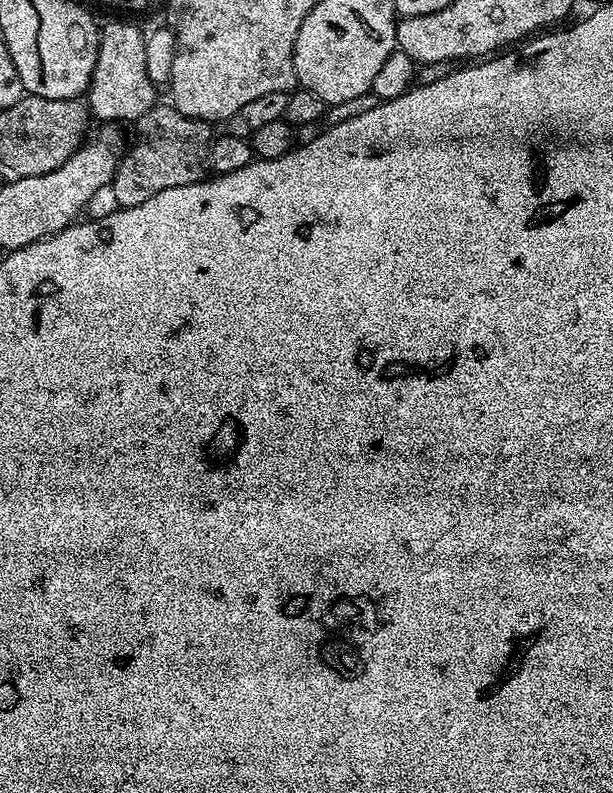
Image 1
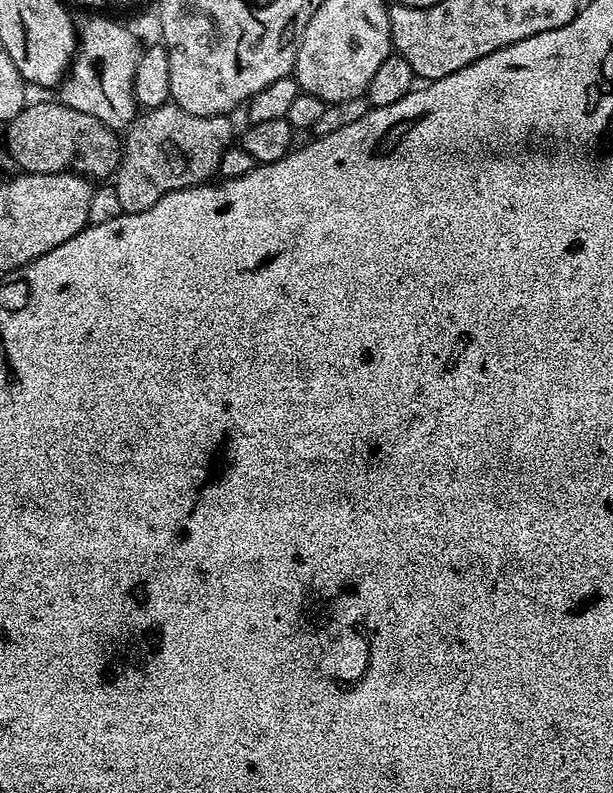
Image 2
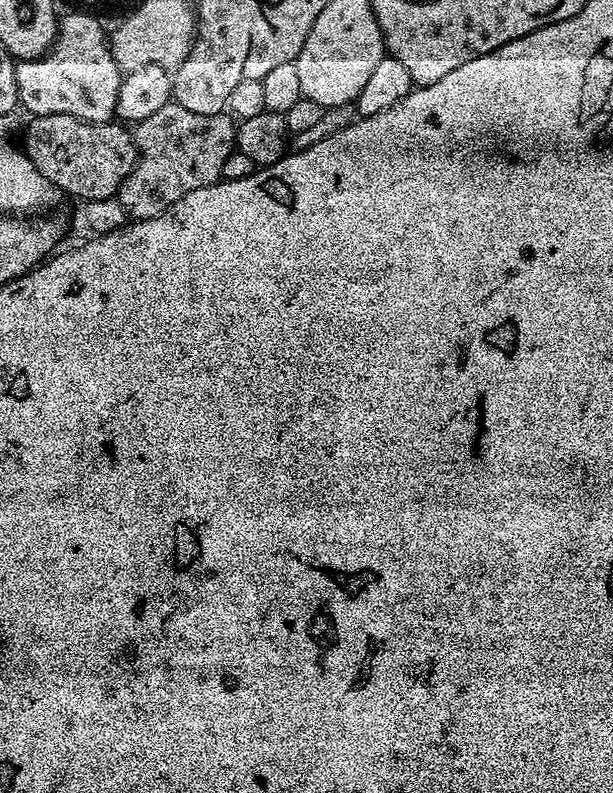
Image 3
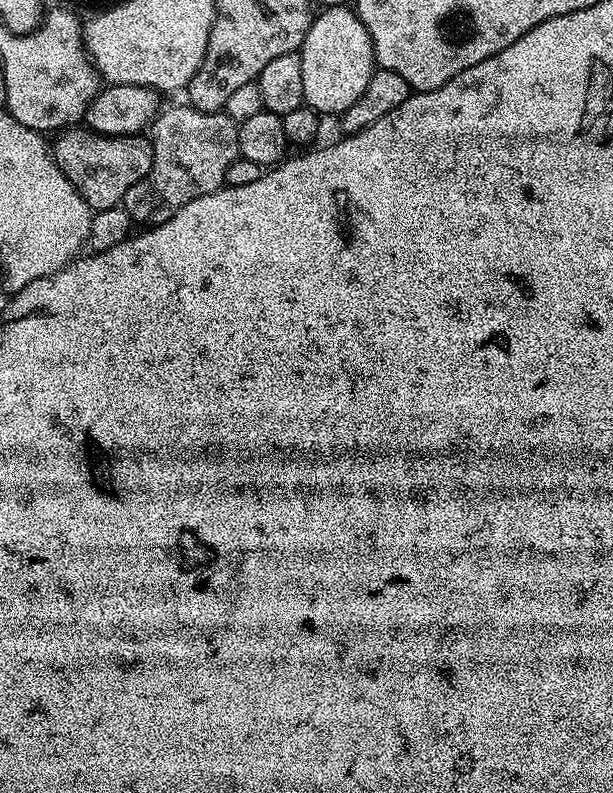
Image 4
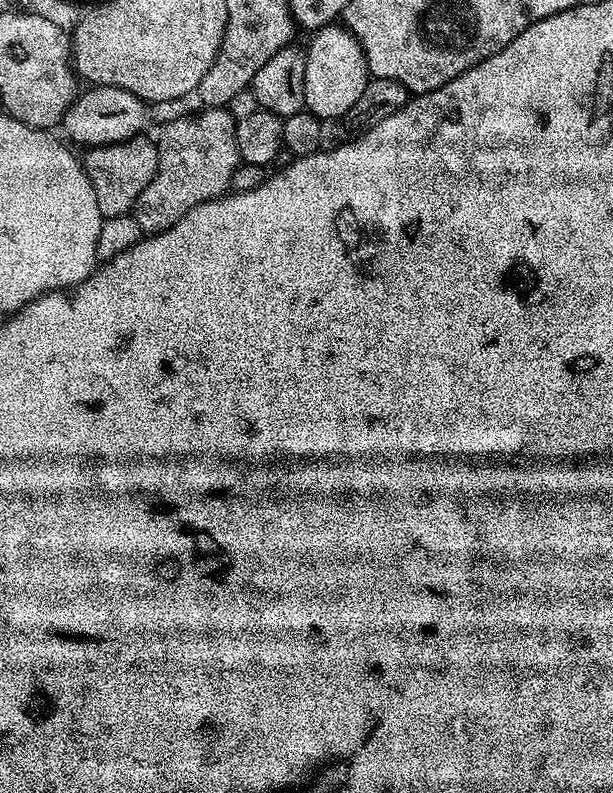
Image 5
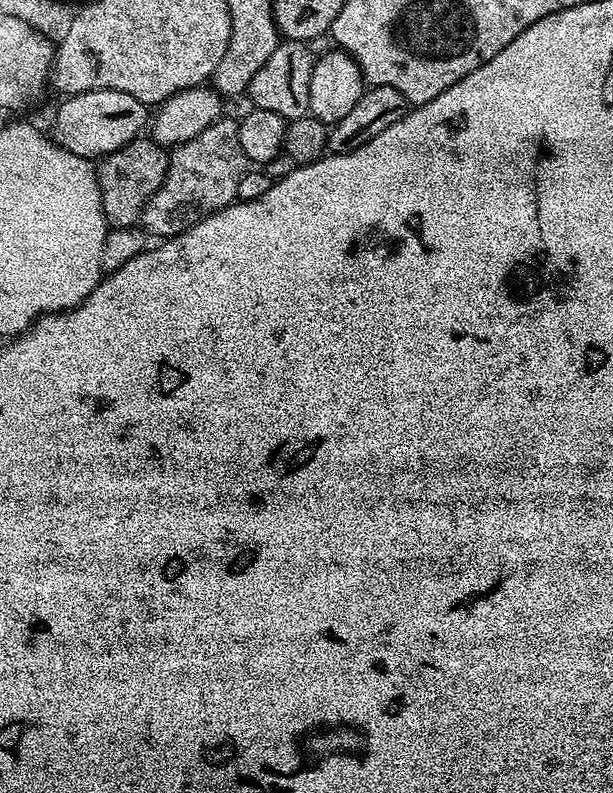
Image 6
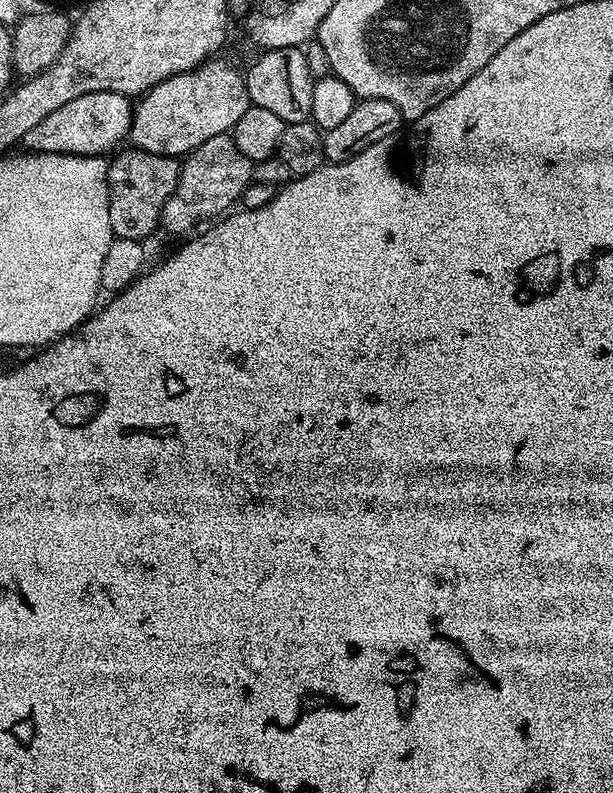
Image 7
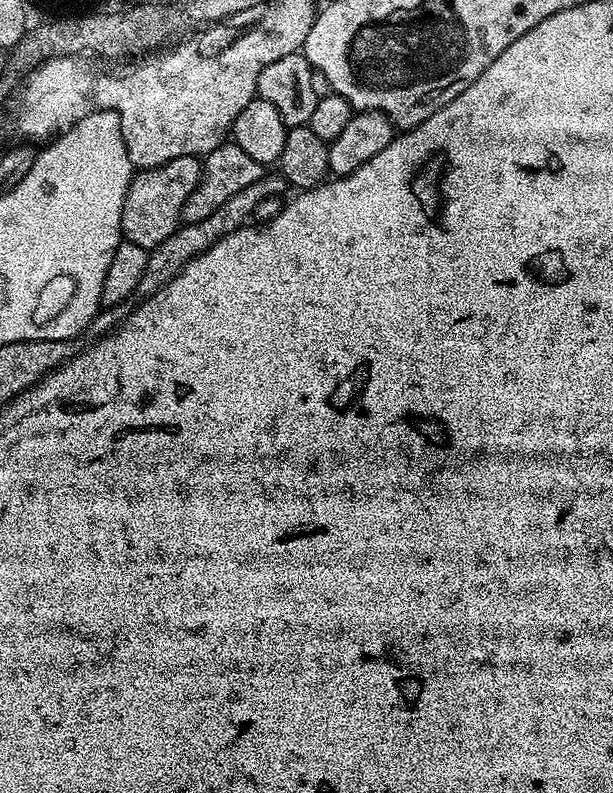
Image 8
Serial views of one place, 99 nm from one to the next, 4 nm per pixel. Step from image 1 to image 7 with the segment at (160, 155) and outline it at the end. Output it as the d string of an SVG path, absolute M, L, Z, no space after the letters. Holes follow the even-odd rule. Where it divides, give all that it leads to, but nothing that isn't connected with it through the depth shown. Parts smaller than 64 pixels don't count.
M231 135L215 136L202 142L202 146L198 146L183 157L178 186L174 186L174 194L166 198L166 206L162 206L160 228L172 236L184 238L205 222L223 217L233 207L231 204L234 202L236 204L241 199L248 184L253 182L252 168L254 168L253 161L248 160L246 154L242 154L242 150L238 150Z

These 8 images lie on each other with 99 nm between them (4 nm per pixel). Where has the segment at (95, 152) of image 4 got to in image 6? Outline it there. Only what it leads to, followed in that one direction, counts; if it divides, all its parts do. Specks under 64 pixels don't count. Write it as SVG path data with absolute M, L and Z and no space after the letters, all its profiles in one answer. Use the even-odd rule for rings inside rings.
M137 138L103 157L96 169L102 194L102 210L109 229L135 228L140 224L146 202L162 186L168 169L168 152L151 138Z

